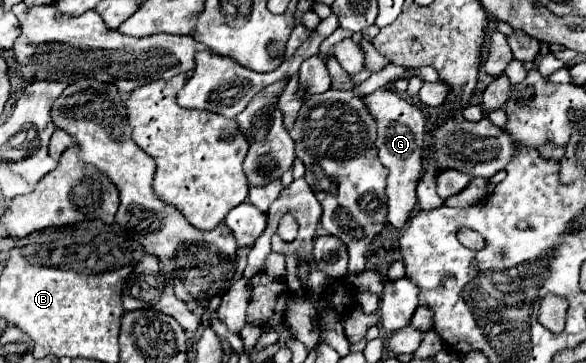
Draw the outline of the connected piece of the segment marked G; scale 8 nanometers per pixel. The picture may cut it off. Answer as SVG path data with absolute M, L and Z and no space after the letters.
M375 91L365 97L365 103L377 119L377 147L379 159L389 169L387 179L387 199L389 199L389 223L397 229L405 227L411 219L411 213L417 209L417 195L415 187L417 181L423 177L423 151L425 151L425 117L419 105L413 105L401 99L393 91Z

